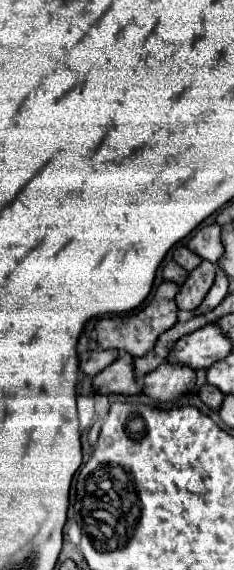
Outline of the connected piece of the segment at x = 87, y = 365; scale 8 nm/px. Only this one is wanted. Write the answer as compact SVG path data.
M92 350L80 354L80 370L88 376L96 376L100 370L104 370L108 364L112 364L118 358L116 350Z

